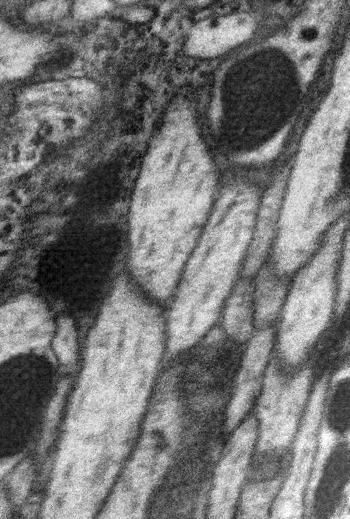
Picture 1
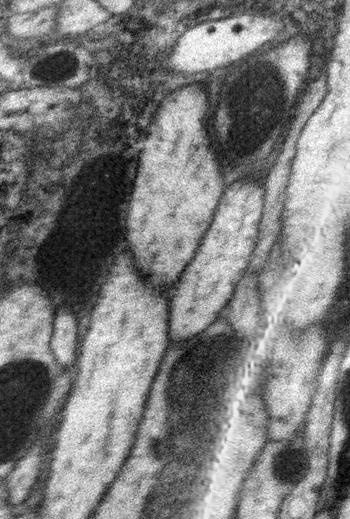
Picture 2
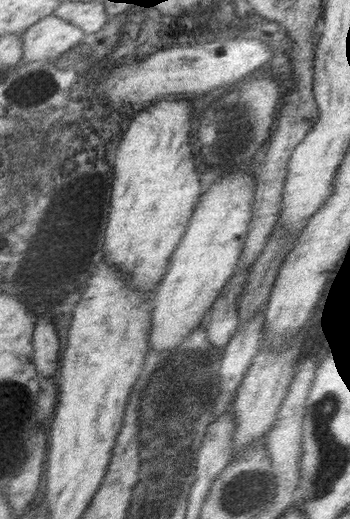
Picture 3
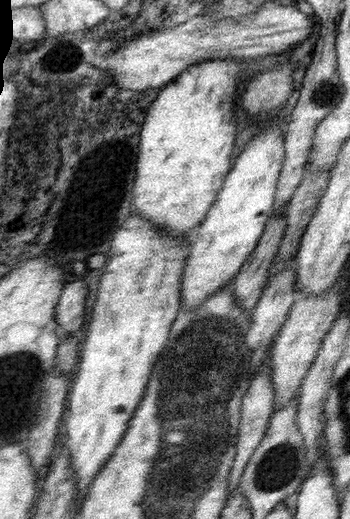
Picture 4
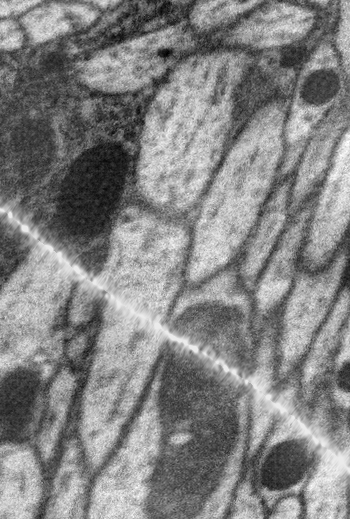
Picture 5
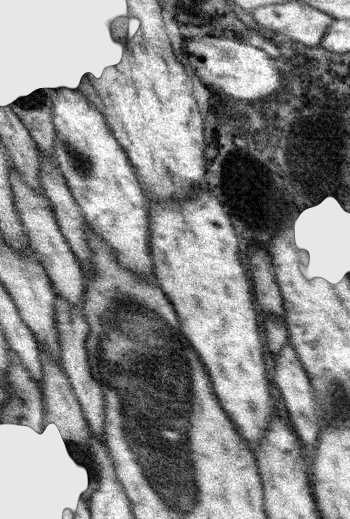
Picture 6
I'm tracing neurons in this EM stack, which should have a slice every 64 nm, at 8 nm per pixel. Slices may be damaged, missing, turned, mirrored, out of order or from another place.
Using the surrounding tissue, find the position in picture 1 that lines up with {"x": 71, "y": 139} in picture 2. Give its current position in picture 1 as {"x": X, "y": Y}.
{"x": 75, "y": 136}

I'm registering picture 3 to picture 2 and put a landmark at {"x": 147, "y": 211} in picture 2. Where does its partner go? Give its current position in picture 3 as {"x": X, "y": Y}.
{"x": 121, "y": 231}

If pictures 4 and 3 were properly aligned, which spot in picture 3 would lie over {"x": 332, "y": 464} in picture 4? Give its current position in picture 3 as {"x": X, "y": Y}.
{"x": 314, "y": 487}

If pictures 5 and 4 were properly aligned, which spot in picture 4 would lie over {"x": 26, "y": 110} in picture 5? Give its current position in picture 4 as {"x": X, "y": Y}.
{"x": 35, "y": 113}

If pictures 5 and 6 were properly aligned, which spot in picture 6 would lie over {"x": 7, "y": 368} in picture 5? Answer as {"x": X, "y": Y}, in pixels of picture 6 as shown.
{"x": 346, "y": 363}

